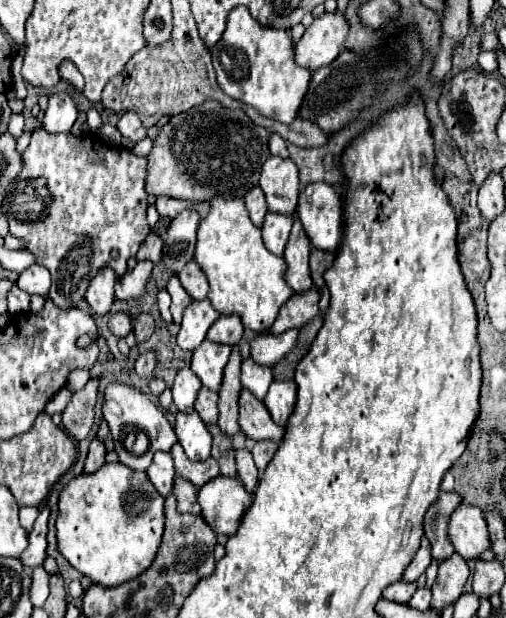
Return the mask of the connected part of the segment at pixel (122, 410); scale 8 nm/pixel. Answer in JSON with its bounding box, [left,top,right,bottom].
[104,383,176,471]

